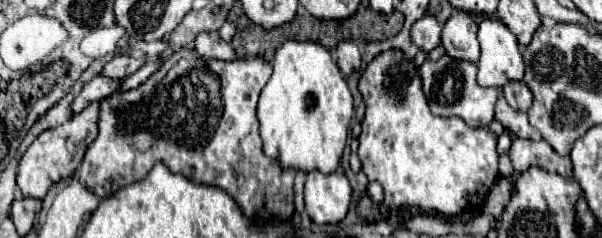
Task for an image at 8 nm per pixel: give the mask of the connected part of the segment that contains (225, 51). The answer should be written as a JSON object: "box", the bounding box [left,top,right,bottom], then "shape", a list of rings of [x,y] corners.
{"box":[195,31,235,61],"shape":[[[205,31],[195,37],[195,49],[201,57],[209,59],[223,59],[223,61],[233,61],[235,51],[229,43],[225,43],[217,31]]]}

